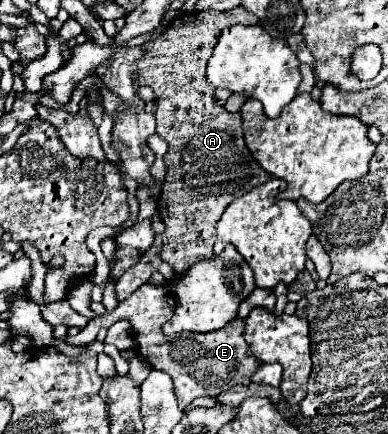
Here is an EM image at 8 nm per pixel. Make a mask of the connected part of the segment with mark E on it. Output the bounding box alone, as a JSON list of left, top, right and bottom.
[66,284,260,410]

